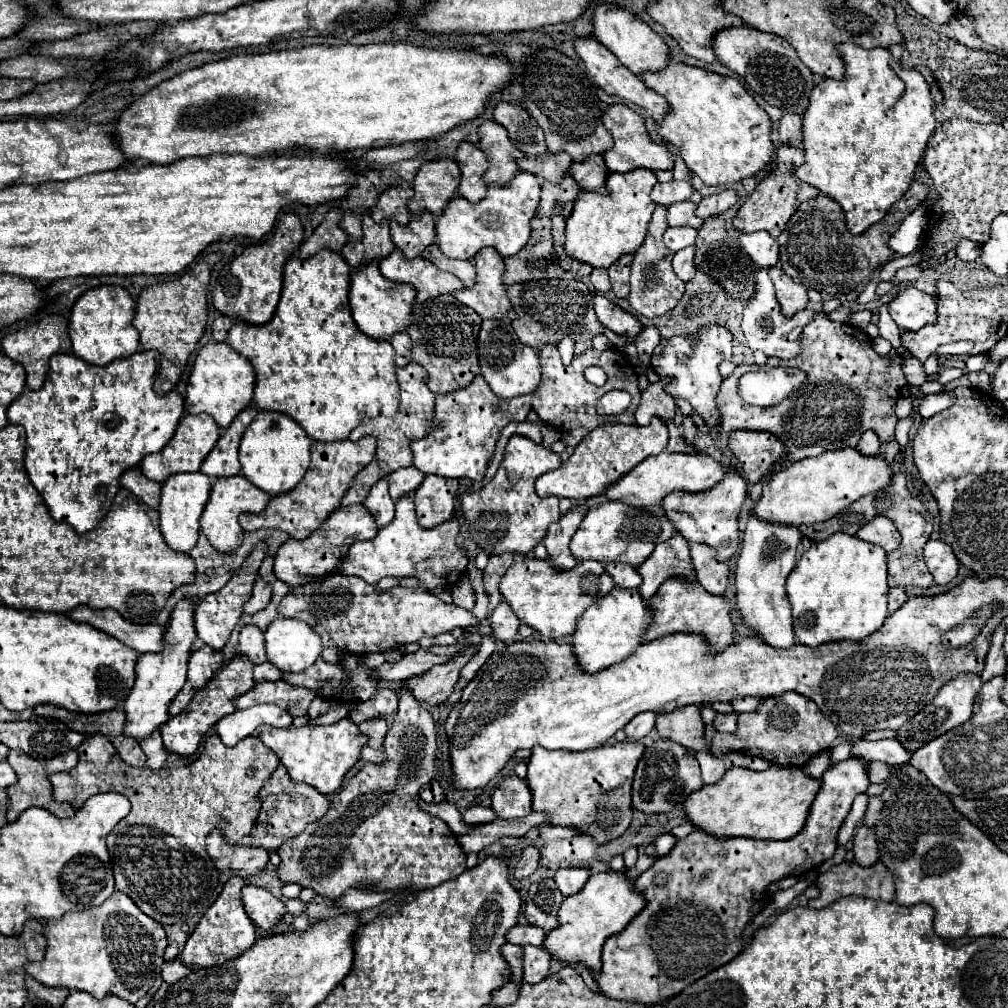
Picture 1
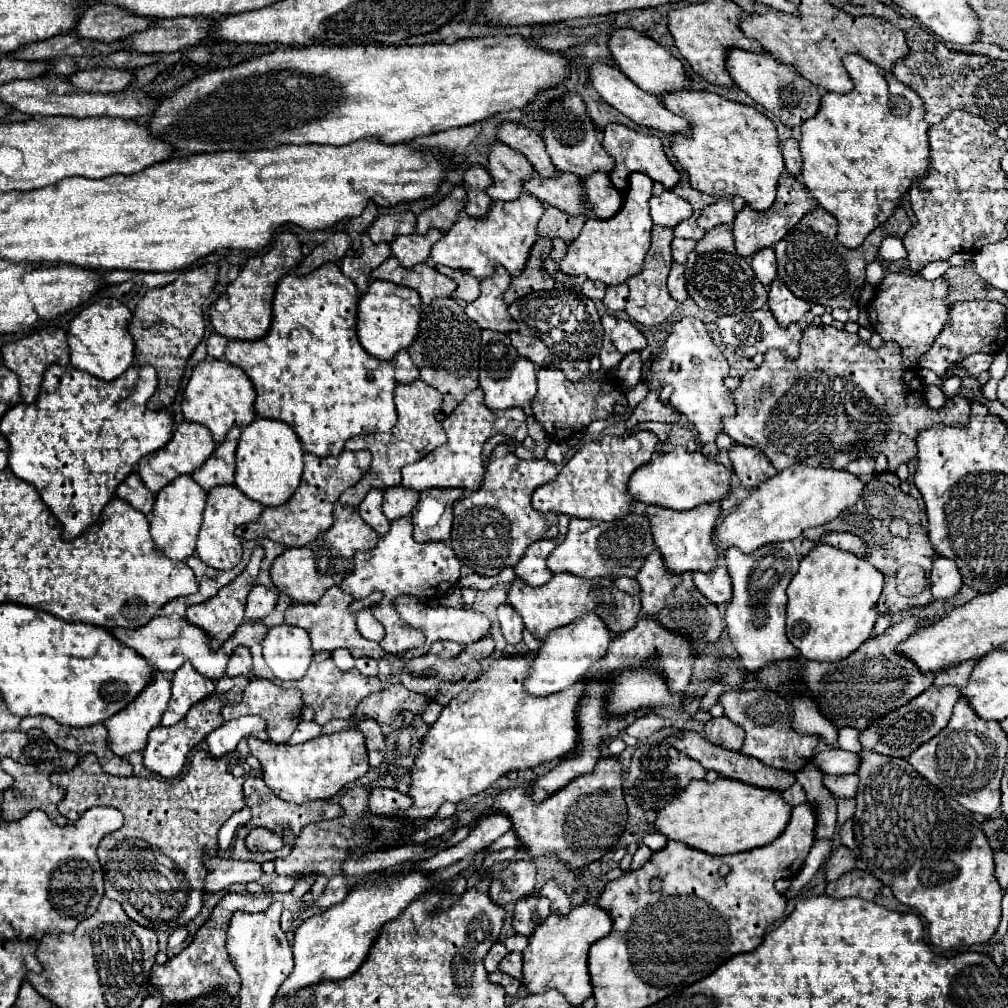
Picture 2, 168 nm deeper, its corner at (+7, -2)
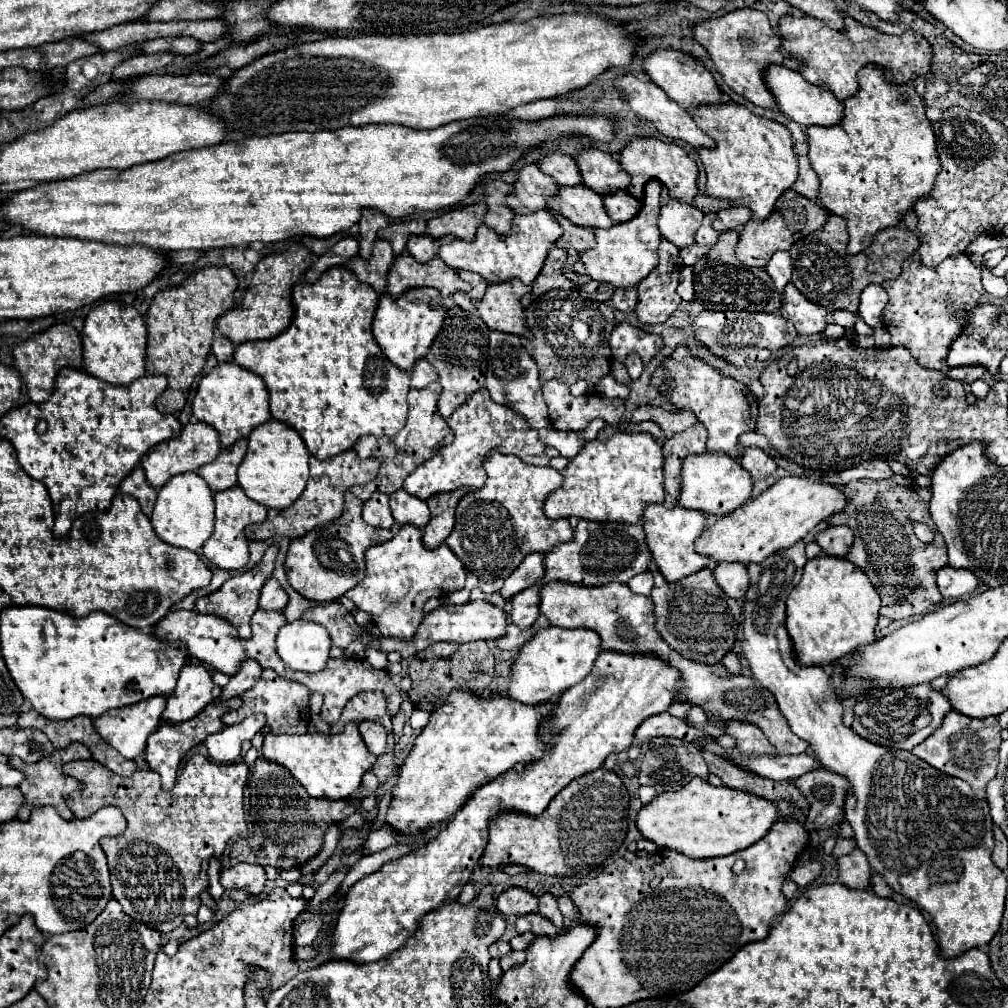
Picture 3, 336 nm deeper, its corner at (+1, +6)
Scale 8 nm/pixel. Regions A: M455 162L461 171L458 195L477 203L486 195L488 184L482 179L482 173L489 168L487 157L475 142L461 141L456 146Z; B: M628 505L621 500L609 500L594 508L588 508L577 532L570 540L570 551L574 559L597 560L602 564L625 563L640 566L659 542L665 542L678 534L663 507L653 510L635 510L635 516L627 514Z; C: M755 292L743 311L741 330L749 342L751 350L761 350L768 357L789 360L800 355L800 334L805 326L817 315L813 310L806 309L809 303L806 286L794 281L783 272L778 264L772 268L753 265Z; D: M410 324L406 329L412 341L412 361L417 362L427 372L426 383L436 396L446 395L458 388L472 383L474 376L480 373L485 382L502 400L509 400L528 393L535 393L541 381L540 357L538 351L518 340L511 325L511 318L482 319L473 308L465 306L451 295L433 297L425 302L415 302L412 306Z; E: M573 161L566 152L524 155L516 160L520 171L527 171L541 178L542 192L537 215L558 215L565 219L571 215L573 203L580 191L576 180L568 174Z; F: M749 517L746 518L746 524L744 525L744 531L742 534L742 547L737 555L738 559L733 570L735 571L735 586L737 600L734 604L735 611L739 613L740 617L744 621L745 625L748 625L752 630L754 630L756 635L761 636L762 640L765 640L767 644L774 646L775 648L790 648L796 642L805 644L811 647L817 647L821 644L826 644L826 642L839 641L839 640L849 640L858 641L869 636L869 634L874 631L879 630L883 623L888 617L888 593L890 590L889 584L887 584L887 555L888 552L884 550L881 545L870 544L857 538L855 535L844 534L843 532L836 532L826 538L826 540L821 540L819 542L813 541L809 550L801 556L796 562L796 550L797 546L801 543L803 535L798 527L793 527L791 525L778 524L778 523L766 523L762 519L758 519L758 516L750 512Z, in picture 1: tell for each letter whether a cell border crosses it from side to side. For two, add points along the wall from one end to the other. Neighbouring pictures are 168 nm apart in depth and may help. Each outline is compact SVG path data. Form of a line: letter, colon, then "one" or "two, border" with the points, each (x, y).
A: one
B: one
C: two, border (768, 269), (771, 289), (780, 311), (785, 316), (792, 316), (797, 311), (805, 309)
D: two, border (482, 319), (476, 345), (480, 372)
E: two, border (567, 173), (557, 183), (551, 182), (546, 178), (541, 179)
F: two, border (796, 562), (786, 577), (785, 582), (786, 593), (791, 604), (792, 628), (796, 641)

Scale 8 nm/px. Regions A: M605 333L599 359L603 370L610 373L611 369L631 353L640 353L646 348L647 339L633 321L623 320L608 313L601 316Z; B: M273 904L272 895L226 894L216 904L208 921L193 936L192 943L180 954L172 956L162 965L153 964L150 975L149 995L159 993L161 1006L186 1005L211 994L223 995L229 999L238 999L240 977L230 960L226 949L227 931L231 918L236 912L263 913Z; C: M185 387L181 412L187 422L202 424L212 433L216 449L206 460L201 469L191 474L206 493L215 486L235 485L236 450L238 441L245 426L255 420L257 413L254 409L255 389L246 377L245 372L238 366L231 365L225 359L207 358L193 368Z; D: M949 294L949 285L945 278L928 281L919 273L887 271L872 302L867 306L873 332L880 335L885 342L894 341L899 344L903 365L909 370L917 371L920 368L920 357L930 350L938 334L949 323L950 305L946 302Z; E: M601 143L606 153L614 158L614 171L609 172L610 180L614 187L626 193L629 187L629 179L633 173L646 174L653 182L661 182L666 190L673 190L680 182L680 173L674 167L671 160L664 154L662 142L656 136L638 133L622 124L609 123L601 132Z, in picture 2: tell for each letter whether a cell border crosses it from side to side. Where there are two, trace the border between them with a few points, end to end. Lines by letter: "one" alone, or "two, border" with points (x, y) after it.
A: one
B: one
C: two, border (241, 429), (236, 426), (233, 427), (224, 439), (217, 444)
D: one
E: one

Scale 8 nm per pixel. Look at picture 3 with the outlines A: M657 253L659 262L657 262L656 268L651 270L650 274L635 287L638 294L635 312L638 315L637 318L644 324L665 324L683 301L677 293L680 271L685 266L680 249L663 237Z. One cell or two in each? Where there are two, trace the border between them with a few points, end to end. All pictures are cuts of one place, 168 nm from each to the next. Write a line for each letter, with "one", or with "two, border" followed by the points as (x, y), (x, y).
A: one

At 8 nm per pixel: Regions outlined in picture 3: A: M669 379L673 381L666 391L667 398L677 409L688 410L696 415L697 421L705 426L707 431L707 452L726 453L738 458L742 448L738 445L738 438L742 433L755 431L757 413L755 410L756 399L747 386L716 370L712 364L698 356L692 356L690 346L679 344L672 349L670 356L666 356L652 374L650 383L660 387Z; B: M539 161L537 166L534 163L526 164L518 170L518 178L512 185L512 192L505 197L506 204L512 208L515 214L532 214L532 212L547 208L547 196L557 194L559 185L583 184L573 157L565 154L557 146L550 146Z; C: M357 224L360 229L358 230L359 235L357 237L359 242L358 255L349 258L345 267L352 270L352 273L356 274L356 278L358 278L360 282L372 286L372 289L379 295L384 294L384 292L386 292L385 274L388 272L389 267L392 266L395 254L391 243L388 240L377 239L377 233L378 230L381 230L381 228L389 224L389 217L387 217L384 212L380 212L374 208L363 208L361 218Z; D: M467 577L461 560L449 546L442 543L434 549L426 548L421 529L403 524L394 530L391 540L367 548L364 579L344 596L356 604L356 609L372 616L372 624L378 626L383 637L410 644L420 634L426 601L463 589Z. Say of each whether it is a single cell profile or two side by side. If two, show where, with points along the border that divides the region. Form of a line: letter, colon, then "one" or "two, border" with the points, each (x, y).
A: one
B: two, border (537, 165), (548, 174), (558, 185)
C: two, border (376, 238), (371, 243), (368, 258), (363, 259), (358, 255)
D: one

